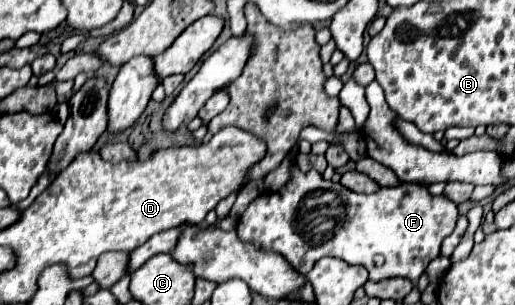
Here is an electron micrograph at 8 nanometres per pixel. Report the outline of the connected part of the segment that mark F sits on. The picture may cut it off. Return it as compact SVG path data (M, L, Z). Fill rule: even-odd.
M291 159L291 179L279 191L263 191L239 217L237 235L259 249L281 253L299 273L307 275L321 257L339 257L349 265L365 265L369 279L407 277L413 283L429 261L439 255L441 243L453 233L459 209L445 195L431 195L417 183L381 187L365 195L327 181L319 171L303 173Z

